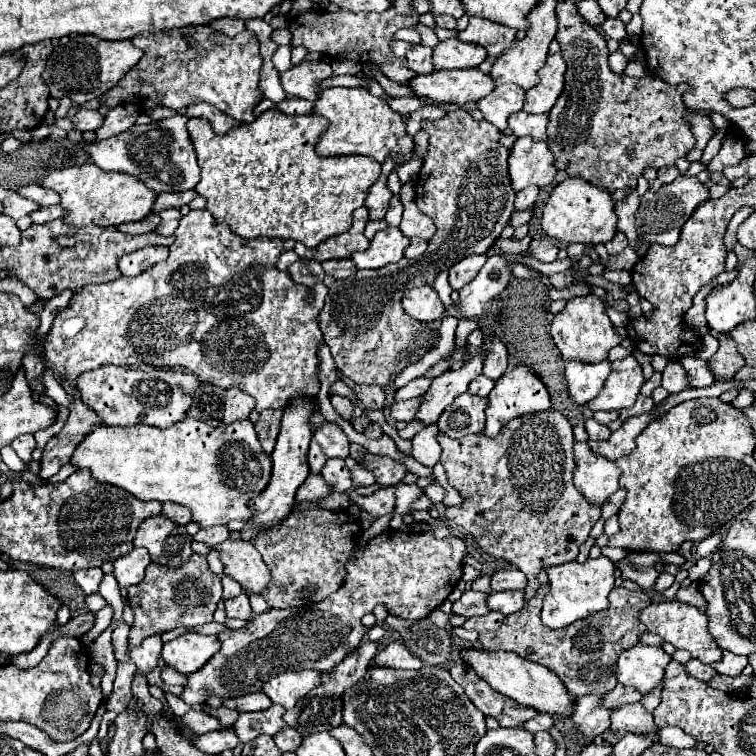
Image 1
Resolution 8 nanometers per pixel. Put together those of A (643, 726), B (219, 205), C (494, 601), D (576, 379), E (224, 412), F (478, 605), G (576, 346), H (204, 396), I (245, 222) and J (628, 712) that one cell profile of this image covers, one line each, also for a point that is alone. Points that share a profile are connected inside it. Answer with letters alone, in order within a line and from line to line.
A J
B I
C
D
E H
F
G

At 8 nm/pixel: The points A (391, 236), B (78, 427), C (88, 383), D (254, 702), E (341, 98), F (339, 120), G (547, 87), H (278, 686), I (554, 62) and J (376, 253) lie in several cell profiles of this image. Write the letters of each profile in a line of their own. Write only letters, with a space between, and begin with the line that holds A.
A J
B
C
D
E F
G I
H

